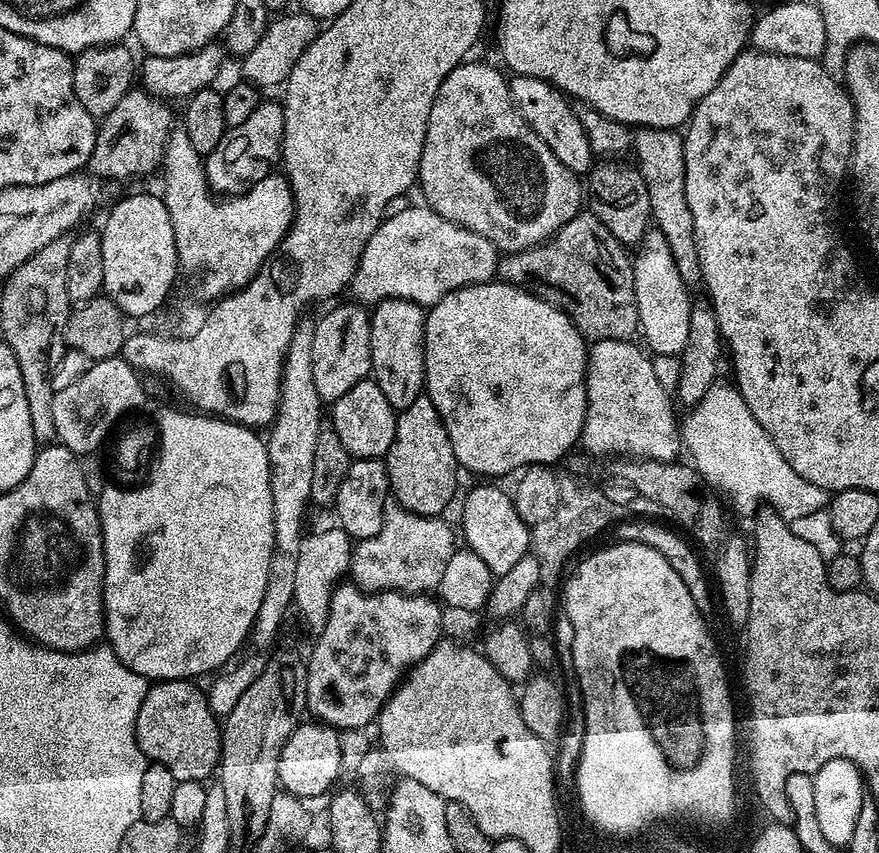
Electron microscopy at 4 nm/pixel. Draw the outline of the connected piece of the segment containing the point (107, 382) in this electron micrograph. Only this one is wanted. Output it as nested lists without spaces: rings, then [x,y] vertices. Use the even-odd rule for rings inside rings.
[[[111,356],[89,363],[87,367],[77,380],[70,381],[65,388],[57,387],[54,398],[56,440],[77,454],[94,451],[104,439],[109,439],[122,418],[145,407],[141,373],[123,358]]]

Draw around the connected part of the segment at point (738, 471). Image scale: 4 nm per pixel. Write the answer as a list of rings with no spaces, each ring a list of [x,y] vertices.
[[[713,384],[702,399],[691,405],[692,413],[682,420],[682,448],[686,456],[688,452],[687,459],[700,473],[701,481],[709,480],[714,487],[721,488],[740,512],[752,514],[764,505],[789,522],[804,520],[815,512],[823,513],[830,503],[829,493],[814,486],[814,482],[806,482],[782,458],[770,434],[750,414],[750,406],[746,406],[740,389],[728,384]]]

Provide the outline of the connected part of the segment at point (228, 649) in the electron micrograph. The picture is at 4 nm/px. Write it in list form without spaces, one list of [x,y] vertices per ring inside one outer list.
[[[168,406],[168,416],[164,416],[164,456],[160,456],[160,468],[156,468],[156,476],[152,476],[152,484],[144,488],[144,492],[108,492],[101,487],[98,492],[98,507],[100,509],[100,525],[102,526],[102,546],[104,547],[104,636],[107,647],[114,650],[114,654],[134,674],[145,676],[150,682],[162,680],[187,680],[200,678],[207,672],[215,673],[229,663],[228,659],[239,650],[249,639],[254,618],[258,614],[258,606],[262,606],[262,594],[266,594],[266,578],[270,578],[270,558],[274,554],[274,498],[270,498],[270,466],[268,465],[268,445],[260,440],[255,431],[244,427],[243,424],[233,424],[231,420],[213,418],[207,414],[197,414],[192,410],[179,412],[175,407]]]

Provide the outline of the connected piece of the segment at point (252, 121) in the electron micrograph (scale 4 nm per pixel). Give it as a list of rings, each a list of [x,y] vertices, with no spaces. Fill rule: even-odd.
[[[265,99],[246,118],[246,122],[238,122],[233,128],[225,127],[222,142],[214,146],[210,155],[203,157],[204,177],[213,193],[239,194],[249,187],[250,182],[257,184],[262,178],[273,175],[272,168],[281,163],[284,147],[284,105]]]

